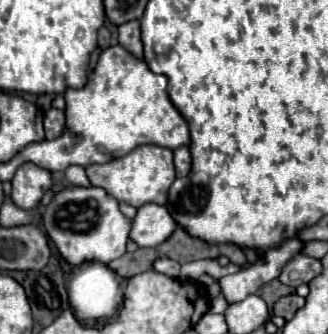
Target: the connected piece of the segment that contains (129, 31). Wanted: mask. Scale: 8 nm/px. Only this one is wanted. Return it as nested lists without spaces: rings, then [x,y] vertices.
[[[128,21],[118,27],[120,31],[120,45],[134,55],[136,59],[142,59],[142,41],[140,41],[140,23],[138,21]]]

